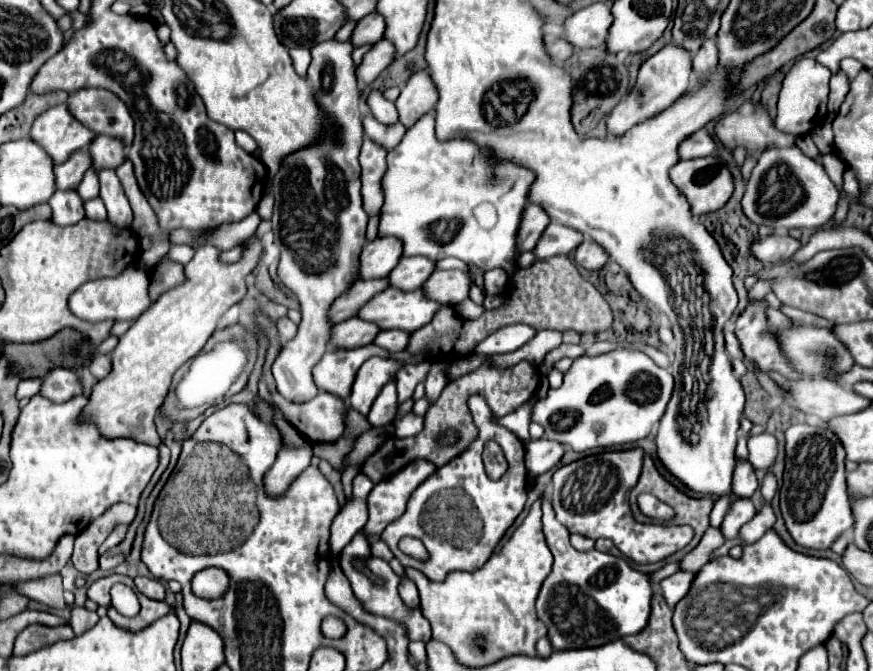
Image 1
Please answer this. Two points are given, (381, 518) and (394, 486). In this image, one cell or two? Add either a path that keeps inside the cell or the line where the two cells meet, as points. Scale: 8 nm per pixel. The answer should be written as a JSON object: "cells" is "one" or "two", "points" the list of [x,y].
{"cells":"one","points":[[394,503]]}

